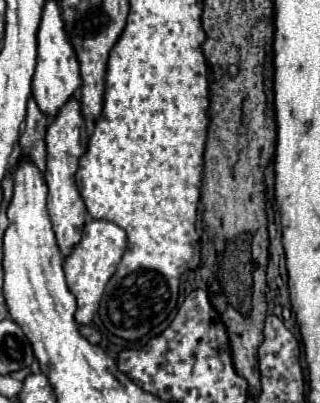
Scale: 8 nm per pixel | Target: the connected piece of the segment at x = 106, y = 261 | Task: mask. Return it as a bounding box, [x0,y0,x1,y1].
[64,219,126,325]

